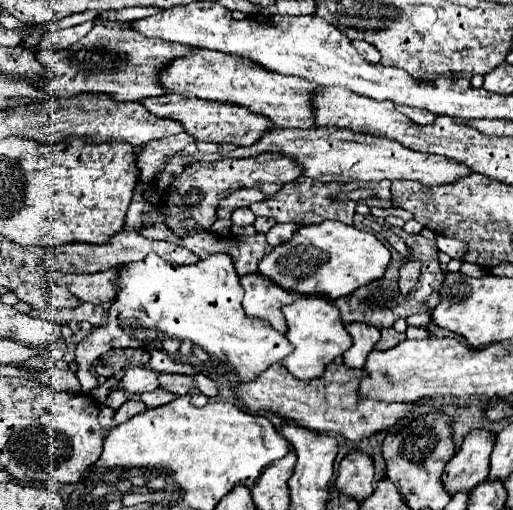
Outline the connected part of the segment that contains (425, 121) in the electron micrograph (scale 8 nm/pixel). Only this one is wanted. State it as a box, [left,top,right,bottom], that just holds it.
[397,105,435,125]

